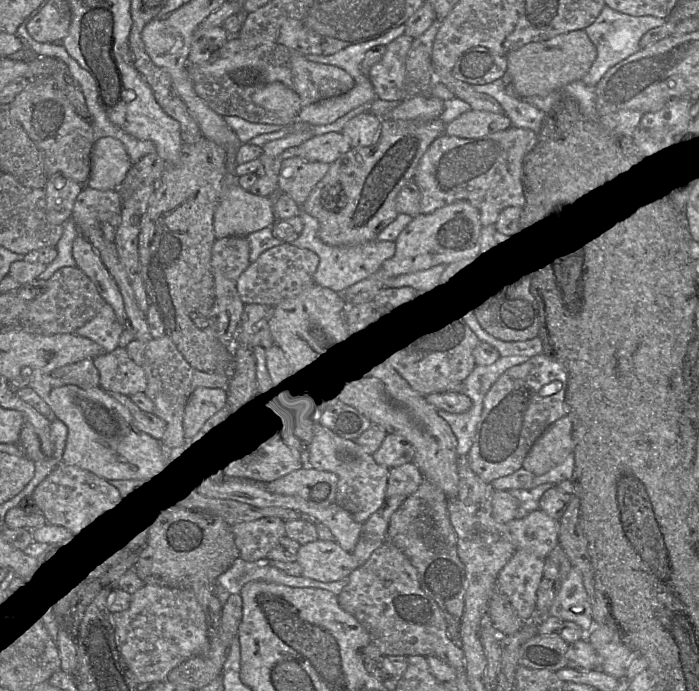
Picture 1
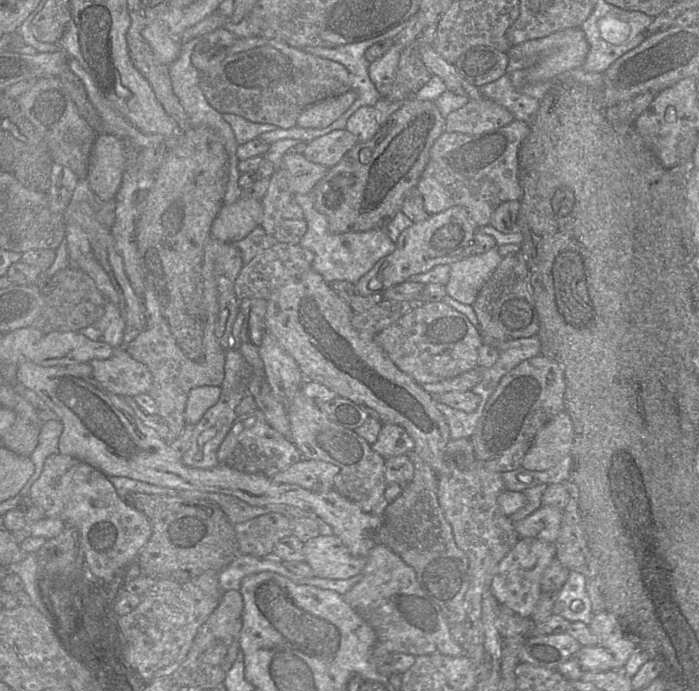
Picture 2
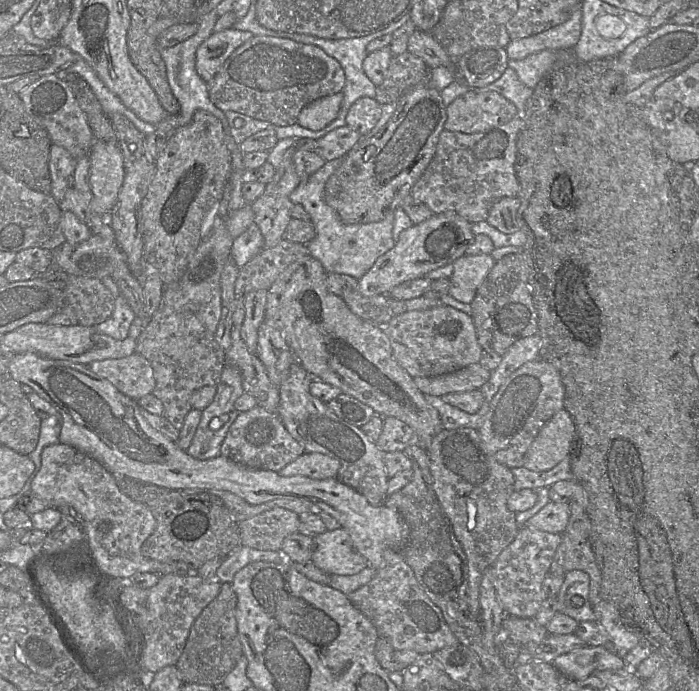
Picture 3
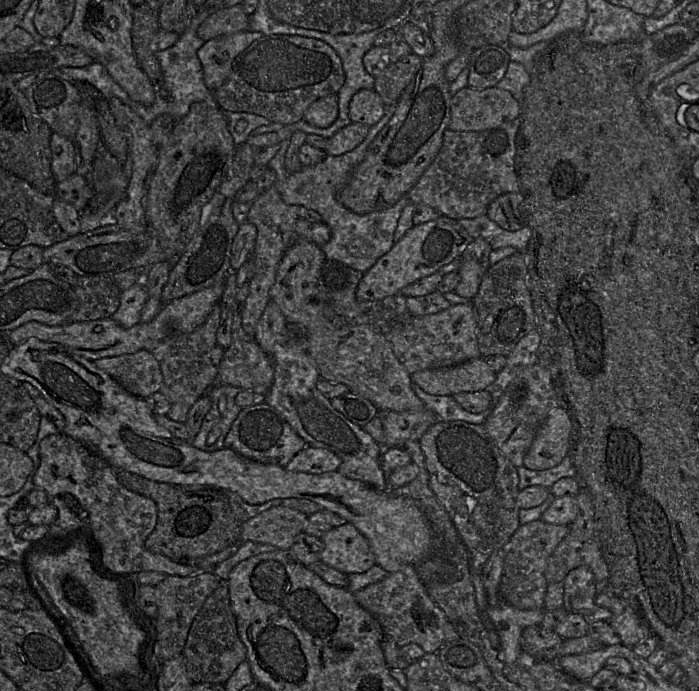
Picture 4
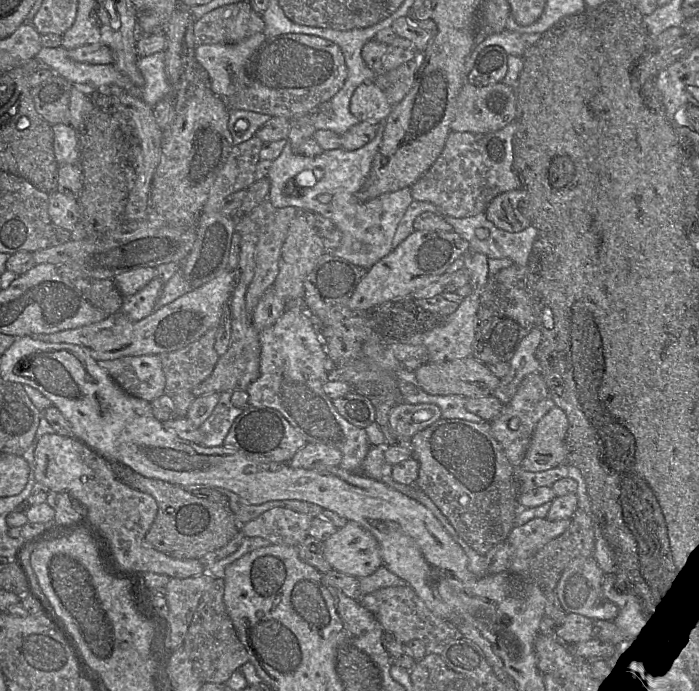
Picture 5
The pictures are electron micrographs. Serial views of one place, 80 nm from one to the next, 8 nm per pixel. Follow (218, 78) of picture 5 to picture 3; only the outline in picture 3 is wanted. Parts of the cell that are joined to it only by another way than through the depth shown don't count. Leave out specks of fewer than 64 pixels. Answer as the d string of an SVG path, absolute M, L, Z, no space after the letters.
M233 28L212 32L196 51L196 71L208 83L229 56L254 35Z

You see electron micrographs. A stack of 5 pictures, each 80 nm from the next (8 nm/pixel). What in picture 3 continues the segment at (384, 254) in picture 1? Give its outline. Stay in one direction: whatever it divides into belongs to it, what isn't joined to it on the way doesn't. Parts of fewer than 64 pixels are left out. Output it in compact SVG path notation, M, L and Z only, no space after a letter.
M343 157L327 161L306 181L301 182L290 194L290 201L301 204L310 216L316 235L306 245L310 255L319 260L326 273L338 273L361 279L375 261L393 248L400 233L413 225L402 207L397 207L394 214L385 219L367 224L345 224L337 212L324 200L325 184L329 177L341 166Z

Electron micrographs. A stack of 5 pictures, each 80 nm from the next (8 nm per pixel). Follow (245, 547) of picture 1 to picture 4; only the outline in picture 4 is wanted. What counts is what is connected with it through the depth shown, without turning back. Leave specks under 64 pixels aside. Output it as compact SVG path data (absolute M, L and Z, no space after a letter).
M272 507L241 523L240 540L289 550L295 538L303 532L307 518L304 513L288 507Z

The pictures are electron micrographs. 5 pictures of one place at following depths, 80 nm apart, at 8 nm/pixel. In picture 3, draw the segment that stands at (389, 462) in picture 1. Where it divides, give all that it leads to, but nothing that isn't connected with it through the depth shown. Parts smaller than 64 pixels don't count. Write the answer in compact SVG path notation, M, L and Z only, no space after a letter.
M395 417L383 418L383 430L375 443L381 451L404 451L408 446L418 445L419 436L413 428Z

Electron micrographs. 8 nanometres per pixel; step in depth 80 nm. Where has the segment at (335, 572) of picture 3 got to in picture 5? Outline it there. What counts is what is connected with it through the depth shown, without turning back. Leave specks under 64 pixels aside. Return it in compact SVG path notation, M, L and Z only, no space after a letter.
M354 521L338 529L324 542L324 558L343 574L362 578L383 565L375 536Z

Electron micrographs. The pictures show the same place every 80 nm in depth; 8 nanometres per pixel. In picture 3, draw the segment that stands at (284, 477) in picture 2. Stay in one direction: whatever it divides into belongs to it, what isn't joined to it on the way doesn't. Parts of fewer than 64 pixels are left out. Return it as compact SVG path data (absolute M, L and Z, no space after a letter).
M305 452L278 473L284 477L305 476L316 480L336 478L340 462L321 453Z

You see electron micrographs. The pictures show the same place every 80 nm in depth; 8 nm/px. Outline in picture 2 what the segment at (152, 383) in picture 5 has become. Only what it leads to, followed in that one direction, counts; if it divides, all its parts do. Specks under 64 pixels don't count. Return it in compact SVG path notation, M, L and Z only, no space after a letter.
M124 347L114 349L110 358L90 362L93 378L120 397L148 394L152 385L149 369L131 357Z

